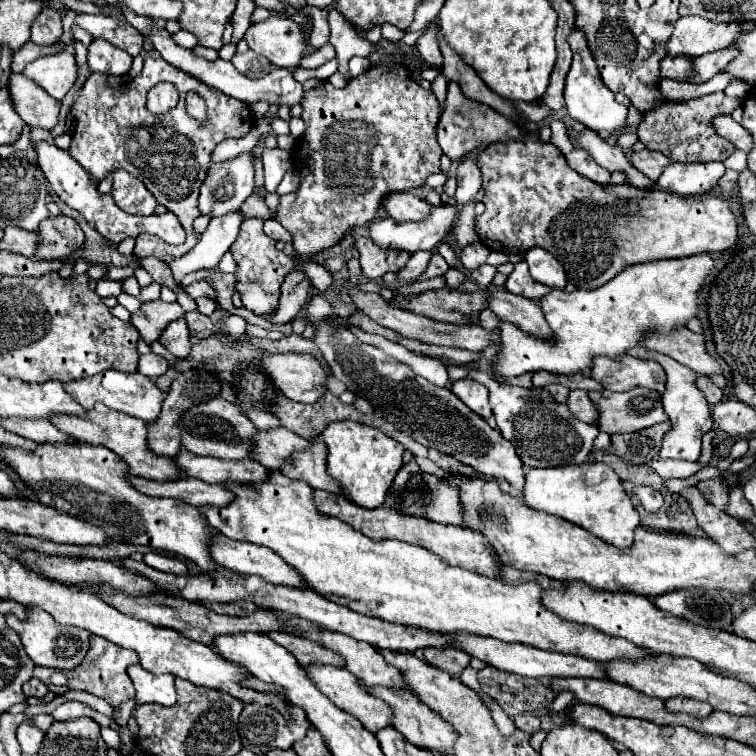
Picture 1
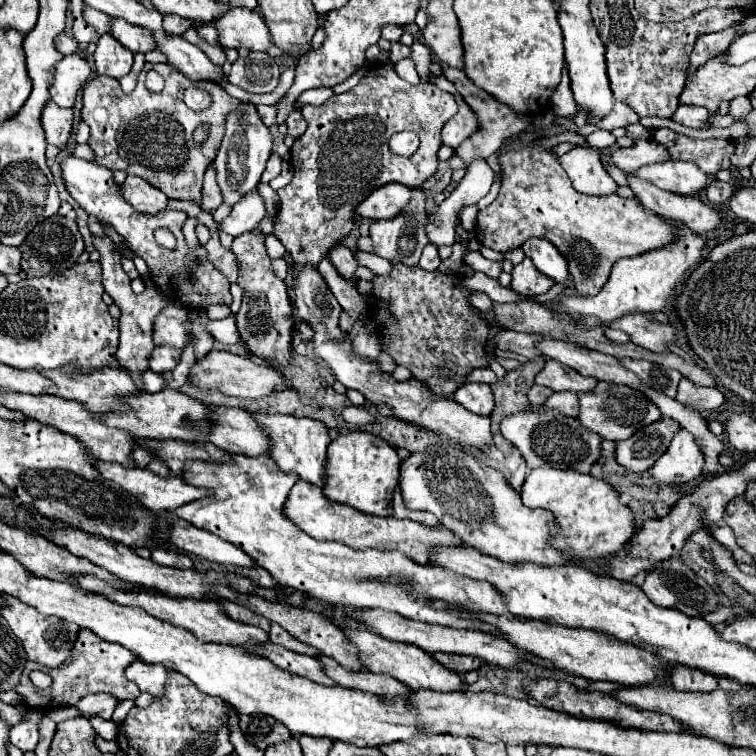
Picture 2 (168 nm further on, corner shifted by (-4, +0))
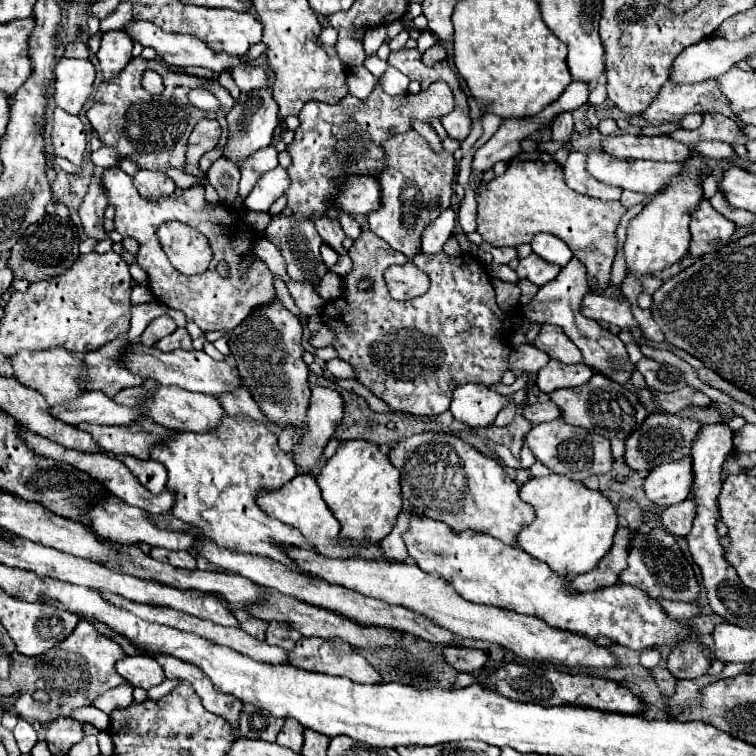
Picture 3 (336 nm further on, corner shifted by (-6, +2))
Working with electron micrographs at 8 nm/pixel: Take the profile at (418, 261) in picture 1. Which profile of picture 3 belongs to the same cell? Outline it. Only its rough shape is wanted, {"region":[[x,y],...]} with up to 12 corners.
{"region":[[446,209],[422,233],[422,251],[438,253],[452,235],[454,211]]}

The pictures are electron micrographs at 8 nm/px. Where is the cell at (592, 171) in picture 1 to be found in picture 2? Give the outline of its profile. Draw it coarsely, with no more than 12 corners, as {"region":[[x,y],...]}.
{"region":[[574,147],[560,163],[576,191],[612,195],[594,147]]}

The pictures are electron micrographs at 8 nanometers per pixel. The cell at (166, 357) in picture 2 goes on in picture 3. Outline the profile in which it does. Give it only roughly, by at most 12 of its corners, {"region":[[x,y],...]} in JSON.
{"region":[[176,329],[156,347],[160,351],[194,349],[186,329]]}

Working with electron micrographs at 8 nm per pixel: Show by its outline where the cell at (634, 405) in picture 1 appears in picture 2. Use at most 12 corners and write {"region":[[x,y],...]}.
{"region":[[600,381],[580,393],[578,421],[628,439],[662,417],[642,391]]}

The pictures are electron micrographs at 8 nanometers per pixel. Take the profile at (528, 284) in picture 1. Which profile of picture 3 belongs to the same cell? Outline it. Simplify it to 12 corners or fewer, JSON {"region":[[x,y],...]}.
{"region":[[536,253],[520,259],[516,273],[542,287],[560,267],[542,261]]}

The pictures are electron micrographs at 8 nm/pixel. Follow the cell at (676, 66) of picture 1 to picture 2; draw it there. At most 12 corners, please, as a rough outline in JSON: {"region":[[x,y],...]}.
{"region":[[736,29],[702,35],[690,55],[690,73],[732,43]]}

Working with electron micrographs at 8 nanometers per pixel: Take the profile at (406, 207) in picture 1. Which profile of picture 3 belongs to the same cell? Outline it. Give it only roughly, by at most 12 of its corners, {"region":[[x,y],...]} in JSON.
{"region":[[350,177],[338,185],[338,205],[350,215],[380,207],[374,177]]}

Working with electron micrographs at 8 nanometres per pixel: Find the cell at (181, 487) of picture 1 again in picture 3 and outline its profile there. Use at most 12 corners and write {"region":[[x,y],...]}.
{"region":[[20,431],[42,457],[74,465],[114,497],[148,513],[170,513],[174,493],[152,495],[106,453],[82,453]]}

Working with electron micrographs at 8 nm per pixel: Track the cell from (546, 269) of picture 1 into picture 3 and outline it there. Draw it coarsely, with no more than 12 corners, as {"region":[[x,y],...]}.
{"region":[[538,233],[532,251],[548,263],[564,267],[572,253],[562,239]]}

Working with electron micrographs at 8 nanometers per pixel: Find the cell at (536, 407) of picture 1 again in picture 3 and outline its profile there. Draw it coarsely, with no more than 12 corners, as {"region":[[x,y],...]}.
{"region":[[562,419],[526,445],[552,473],[584,481],[614,465],[610,441]]}

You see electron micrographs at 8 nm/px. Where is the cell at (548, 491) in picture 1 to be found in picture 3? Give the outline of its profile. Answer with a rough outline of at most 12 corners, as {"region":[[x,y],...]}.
{"region":[[550,473],[522,485],[534,521],[518,547],[560,575],[610,551],[600,491]]}

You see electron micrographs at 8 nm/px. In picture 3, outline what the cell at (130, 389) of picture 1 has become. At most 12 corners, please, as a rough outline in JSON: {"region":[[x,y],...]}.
{"region":[[66,349],[10,357],[14,379],[60,405],[84,393]]}

